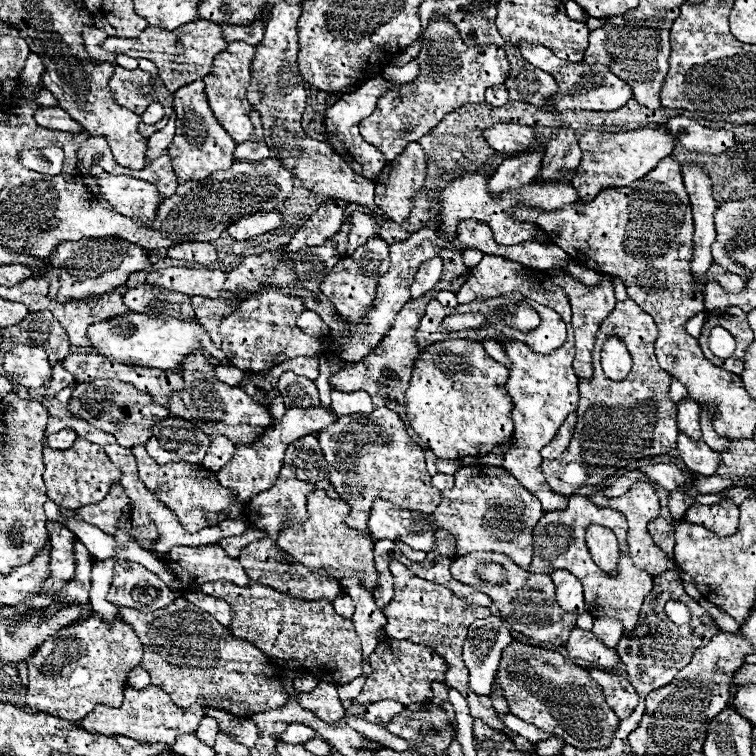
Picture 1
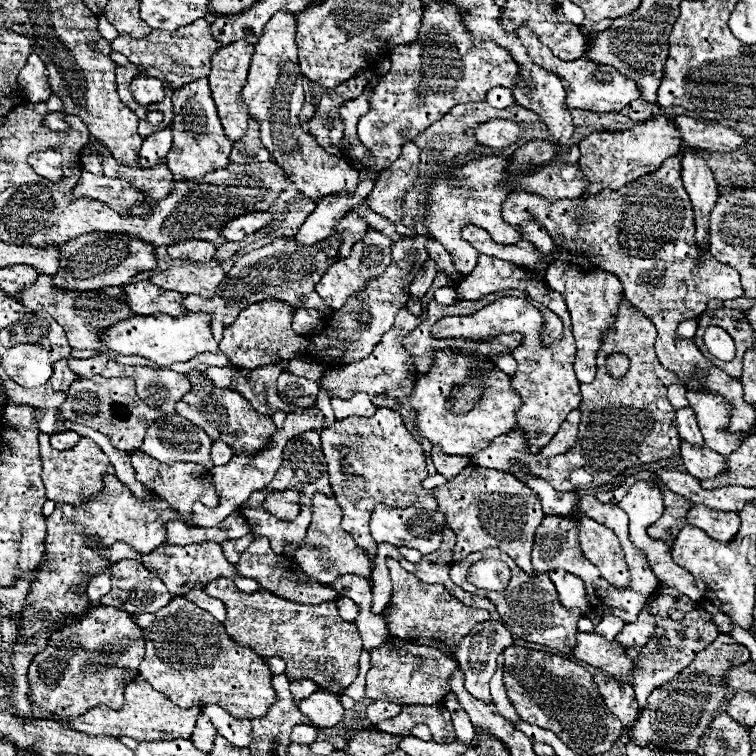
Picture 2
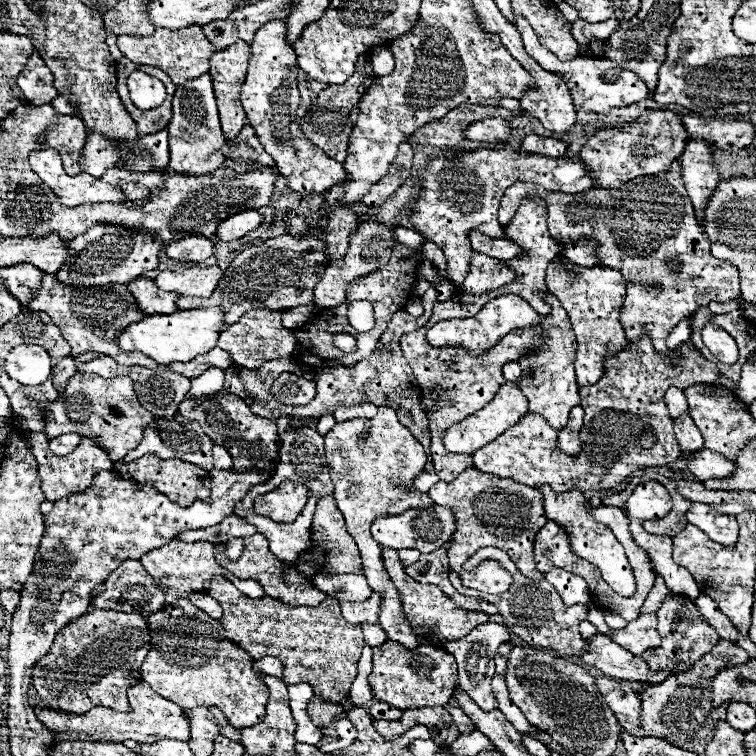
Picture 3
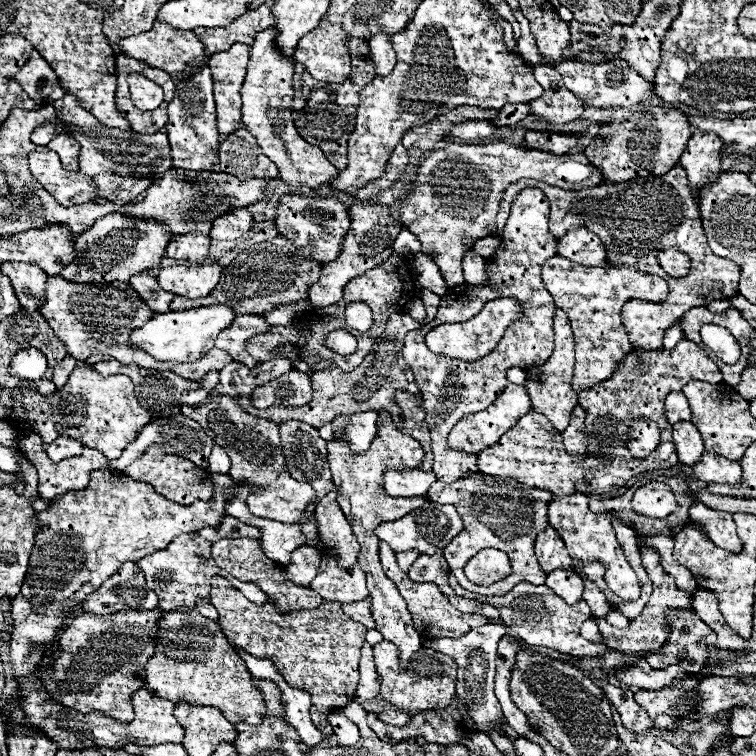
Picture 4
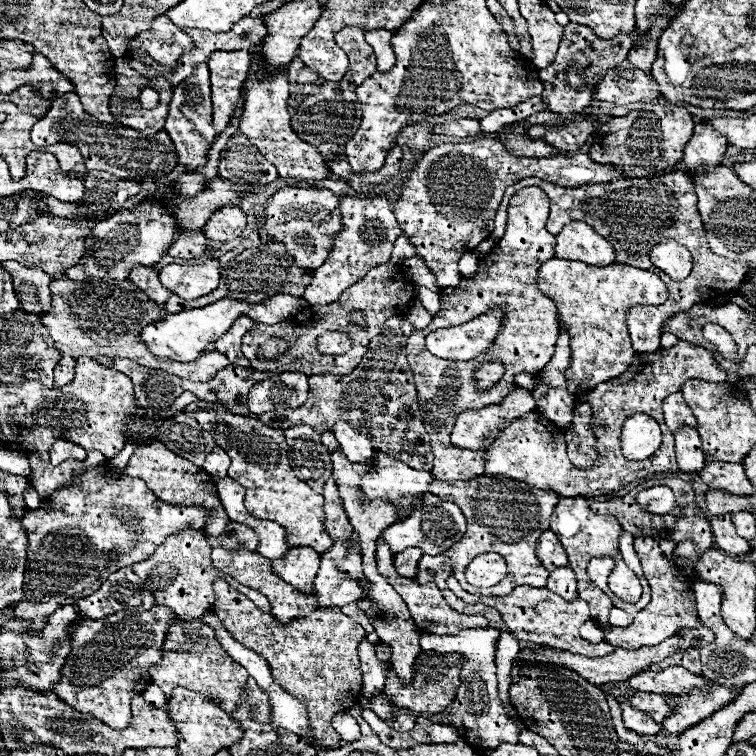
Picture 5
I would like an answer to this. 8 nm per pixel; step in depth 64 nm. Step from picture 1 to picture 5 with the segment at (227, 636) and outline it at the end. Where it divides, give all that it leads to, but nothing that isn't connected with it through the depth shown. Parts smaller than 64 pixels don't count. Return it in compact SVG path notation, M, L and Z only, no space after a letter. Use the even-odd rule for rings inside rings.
M176 620L170 626L162 664L152 668L150 676L152 676L152 684L160 686L166 692L166 696L170 696L172 688L176 686L190 688L194 692L218 696L218 700L222 700L222 706L230 714L236 710L236 700L244 692L248 680L248 672L220 648L218 640L214 638L214 630L202 624L200 620L196 622Z

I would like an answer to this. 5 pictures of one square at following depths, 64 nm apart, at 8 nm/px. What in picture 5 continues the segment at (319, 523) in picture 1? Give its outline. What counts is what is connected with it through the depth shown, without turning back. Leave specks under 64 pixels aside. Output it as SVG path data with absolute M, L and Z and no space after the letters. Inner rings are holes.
M326 480L324 484L324 514L326 514L326 532L330 534L332 540L348 540L348 536L354 532L354 528L348 522L348 516L344 512L342 498L338 496L338 486L336 480Z

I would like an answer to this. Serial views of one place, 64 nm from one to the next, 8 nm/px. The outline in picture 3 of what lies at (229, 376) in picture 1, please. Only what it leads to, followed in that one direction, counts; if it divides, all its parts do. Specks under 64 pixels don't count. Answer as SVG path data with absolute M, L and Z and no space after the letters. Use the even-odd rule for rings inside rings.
M208 368L202 376L192 380L192 388L186 394L188 400L192 398L200 398L200 396L210 396L220 392L224 386L224 372L220 368Z

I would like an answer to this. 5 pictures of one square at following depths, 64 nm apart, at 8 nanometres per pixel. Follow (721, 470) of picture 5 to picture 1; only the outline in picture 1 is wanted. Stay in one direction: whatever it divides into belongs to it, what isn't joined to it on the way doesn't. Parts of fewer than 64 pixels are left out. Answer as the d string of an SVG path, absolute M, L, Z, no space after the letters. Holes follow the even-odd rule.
M678 436L678 454L684 460L684 464L690 468L690 472L702 474L702 476L714 476L716 468L720 464L720 454L706 448L702 440L694 442L688 436Z

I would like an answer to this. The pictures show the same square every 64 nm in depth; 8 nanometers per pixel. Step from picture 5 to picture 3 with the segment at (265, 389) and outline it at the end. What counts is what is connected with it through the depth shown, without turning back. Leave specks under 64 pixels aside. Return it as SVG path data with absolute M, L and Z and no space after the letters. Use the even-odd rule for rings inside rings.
M282 372L272 384L274 398L288 406L308 404L314 398L314 392L316 392L316 388L314 388L312 380L306 380L292 372Z

